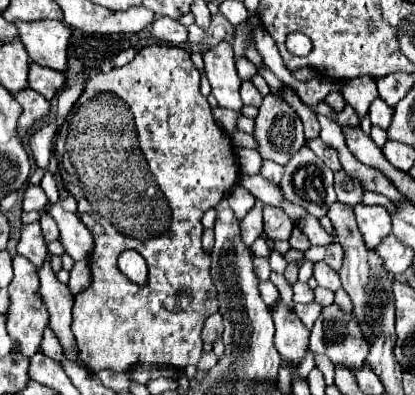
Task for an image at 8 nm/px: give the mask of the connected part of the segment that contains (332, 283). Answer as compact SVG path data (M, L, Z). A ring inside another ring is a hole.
M325 263L315 265L315 279L317 279L317 283L319 283L321 287L325 287L325 289L329 289L329 291L333 291L333 293L337 293L337 289L341 287L341 279L339 279L337 271L333 271L333 269L331 269L329 265L325 265Z

